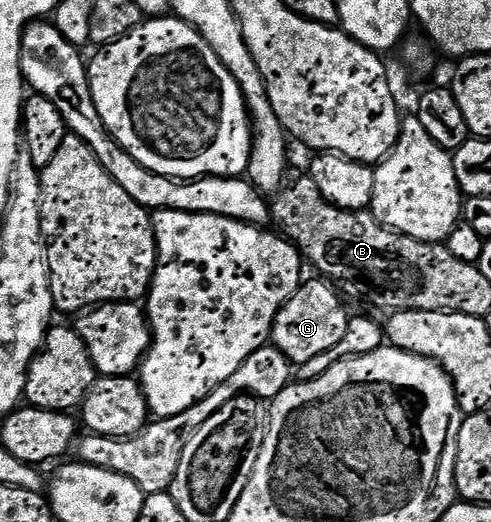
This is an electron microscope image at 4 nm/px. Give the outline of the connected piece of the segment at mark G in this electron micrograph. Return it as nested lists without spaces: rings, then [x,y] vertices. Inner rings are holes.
[[[307,280],[299,285],[292,299],[288,299],[286,306],[276,315],[270,332],[270,341],[294,367],[308,363],[308,359],[316,359],[316,355],[336,347],[336,343],[344,339],[344,331],[350,322],[348,312],[338,298],[339,290],[325,280],[317,280]]]

